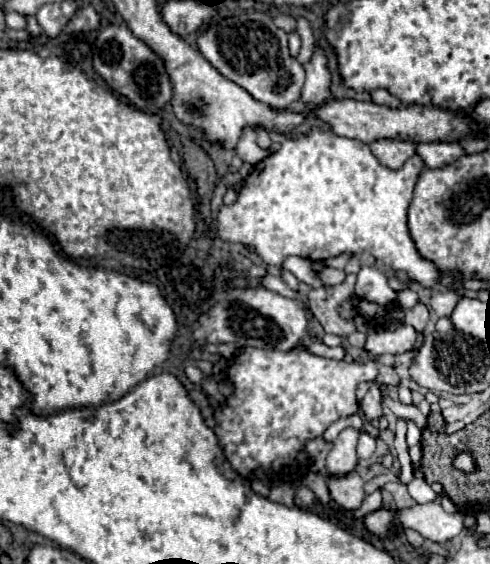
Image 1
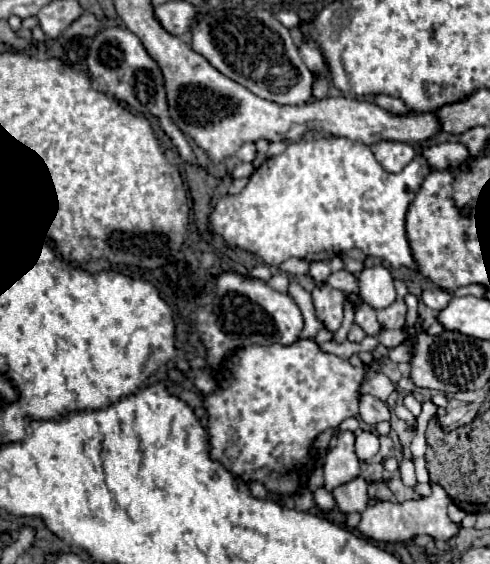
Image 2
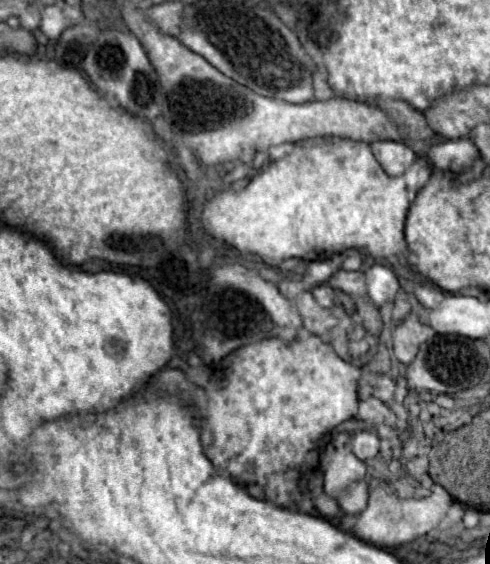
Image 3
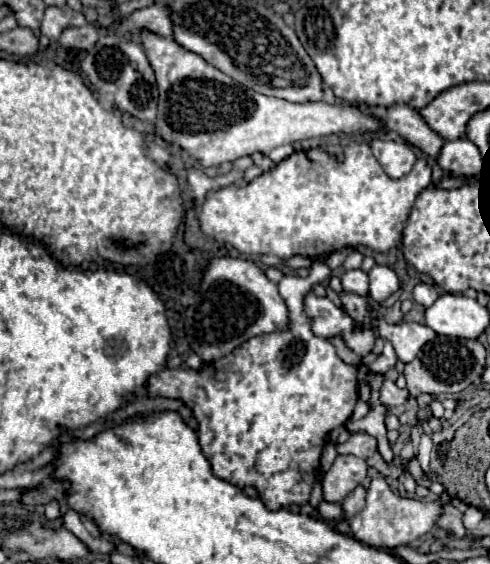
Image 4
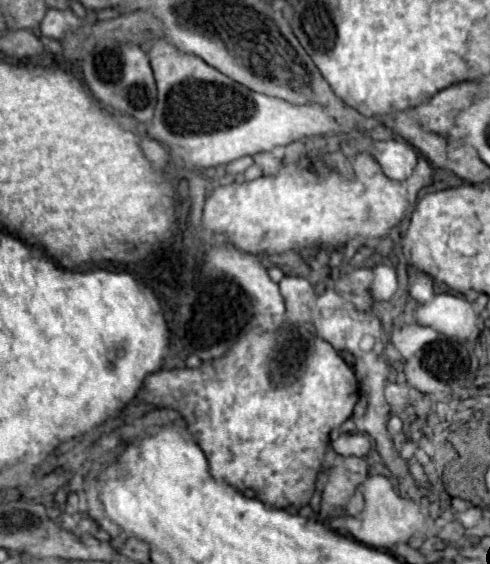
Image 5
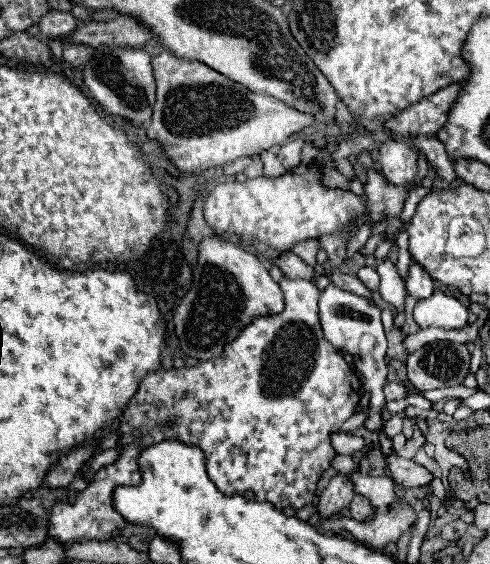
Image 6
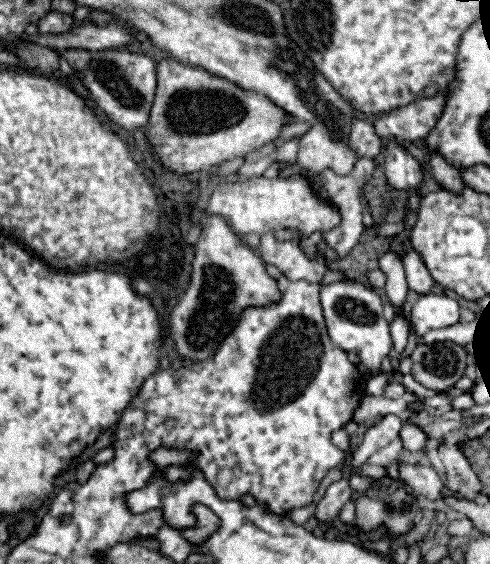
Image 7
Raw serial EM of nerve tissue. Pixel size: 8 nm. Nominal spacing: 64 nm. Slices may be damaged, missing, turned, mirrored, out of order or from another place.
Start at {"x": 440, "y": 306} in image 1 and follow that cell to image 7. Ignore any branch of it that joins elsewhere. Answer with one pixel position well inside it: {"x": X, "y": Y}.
{"x": 419, "y": 278}

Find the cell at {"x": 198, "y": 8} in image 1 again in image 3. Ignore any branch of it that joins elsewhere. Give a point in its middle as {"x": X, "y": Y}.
{"x": 166, "y": 16}

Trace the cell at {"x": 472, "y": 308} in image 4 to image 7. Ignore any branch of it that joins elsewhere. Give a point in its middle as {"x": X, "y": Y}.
{"x": 431, "y": 312}

